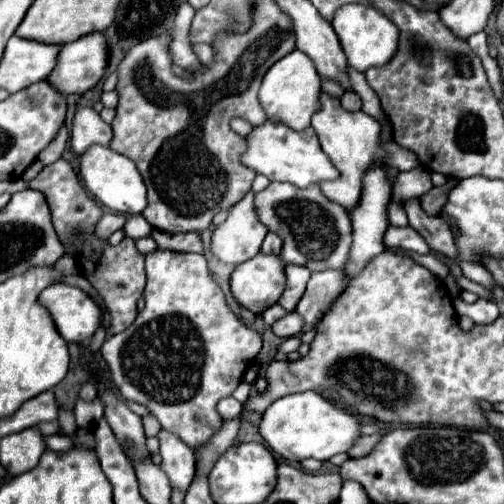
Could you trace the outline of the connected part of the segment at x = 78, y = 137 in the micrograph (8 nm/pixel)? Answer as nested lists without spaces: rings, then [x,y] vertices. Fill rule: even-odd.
[[[81,107],[75,113],[71,131],[71,147],[75,153],[85,153],[89,145],[109,145],[111,137],[111,125],[107,125],[91,107]]]

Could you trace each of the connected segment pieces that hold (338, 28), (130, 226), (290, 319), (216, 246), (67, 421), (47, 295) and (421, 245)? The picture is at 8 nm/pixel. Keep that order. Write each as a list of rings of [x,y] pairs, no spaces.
[[[343,5],[335,13],[333,29],[341,41],[341,47],[347,55],[347,61],[357,71],[365,73],[371,67],[383,67],[383,63],[391,61],[395,57],[395,49],[399,47],[399,29],[391,19],[387,19],[381,11],[375,7],[363,7],[363,5]]]
[[[135,215],[127,219],[123,231],[125,231],[125,237],[131,237],[131,239],[147,237],[151,233],[151,225],[147,225],[147,221],[141,215]]]
[[[287,313],[285,317],[281,317],[279,321],[273,323],[273,333],[277,337],[293,337],[293,335],[299,335],[303,331],[303,317],[299,317],[299,313]]]
[[[253,191],[231,207],[229,217],[211,235],[211,253],[227,265],[239,265],[255,257],[267,227],[259,223],[253,207]]]
[[[61,407],[61,409],[59,409],[59,425],[61,425],[61,429],[63,429],[67,435],[71,435],[71,433],[77,429],[73,411],[71,411],[69,407]]]
[[[51,285],[39,295],[39,301],[49,309],[55,327],[67,343],[83,345],[101,325],[99,305],[77,287]]]
[[[389,227],[385,233],[385,245],[387,247],[403,247],[421,255],[427,255],[431,249],[427,249],[427,243],[413,227]]]

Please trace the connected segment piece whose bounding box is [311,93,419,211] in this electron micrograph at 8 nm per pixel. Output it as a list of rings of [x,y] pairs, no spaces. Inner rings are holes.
[[[321,93],[319,97],[319,111],[311,117],[311,127],[315,129],[323,151],[331,159],[331,163],[341,171],[341,177],[337,181],[323,181],[319,183],[323,195],[335,203],[341,203],[347,211],[351,211],[361,195],[361,177],[371,165],[373,157],[385,157],[389,167],[395,167],[399,171],[411,171],[419,165],[419,159],[415,153],[399,147],[395,141],[389,145],[379,145],[379,121],[363,111],[347,111],[341,107],[339,99],[327,93]]]

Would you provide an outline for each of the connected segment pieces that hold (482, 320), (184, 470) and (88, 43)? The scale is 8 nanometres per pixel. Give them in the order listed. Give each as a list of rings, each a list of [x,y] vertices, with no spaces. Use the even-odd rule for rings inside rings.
[[[477,299],[475,303],[467,305],[463,301],[455,303],[455,309],[459,315],[467,315],[475,321],[475,325],[489,325],[499,317],[499,309],[493,301],[489,299]]]
[[[165,429],[157,435],[161,441],[161,469],[169,477],[173,489],[187,491],[189,483],[195,477],[195,455],[193,451],[175,435],[167,433]]]
[[[103,33],[83,35],[77,41],[71,41],[61,47],[59,61],[55,63],[55,71],[47,75],[47,83],[63,95],[81,95],[91,87],[95,87],[95,83],[105,75],[107,59],[109,59],[109,49],[105,35]]]

